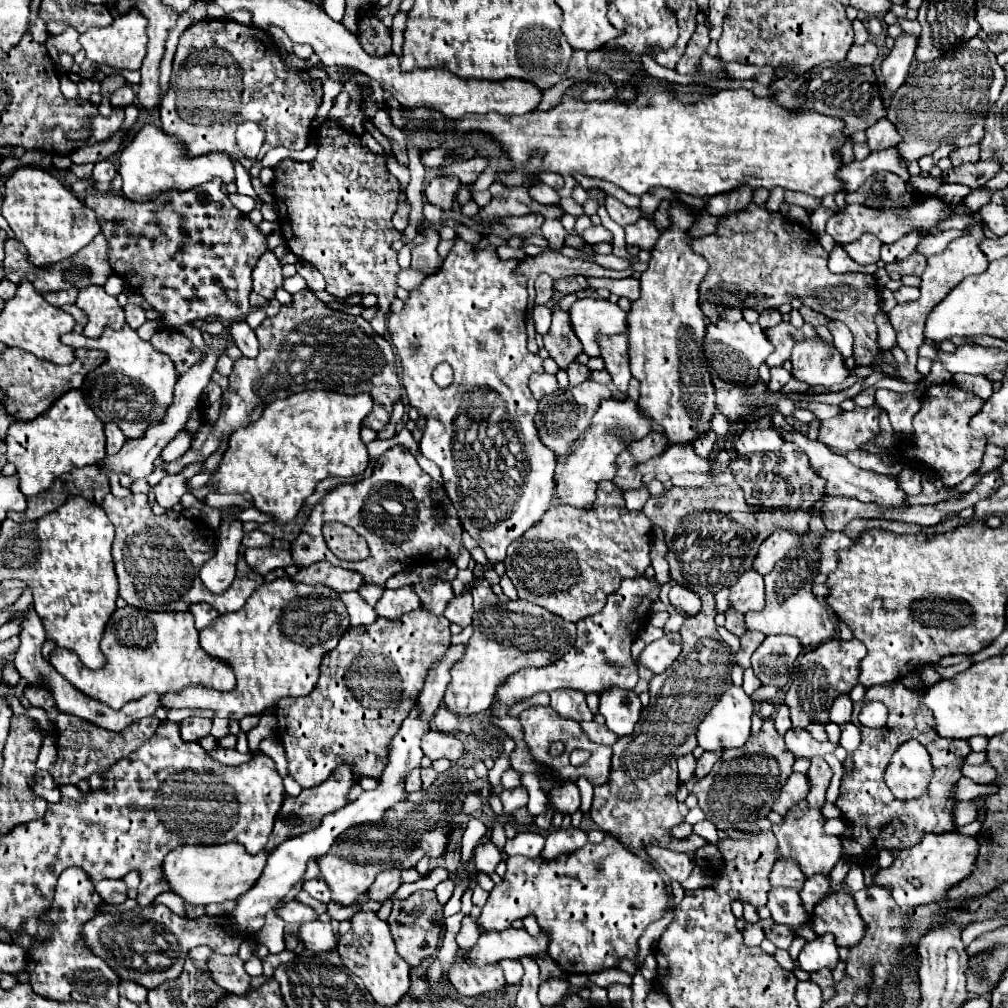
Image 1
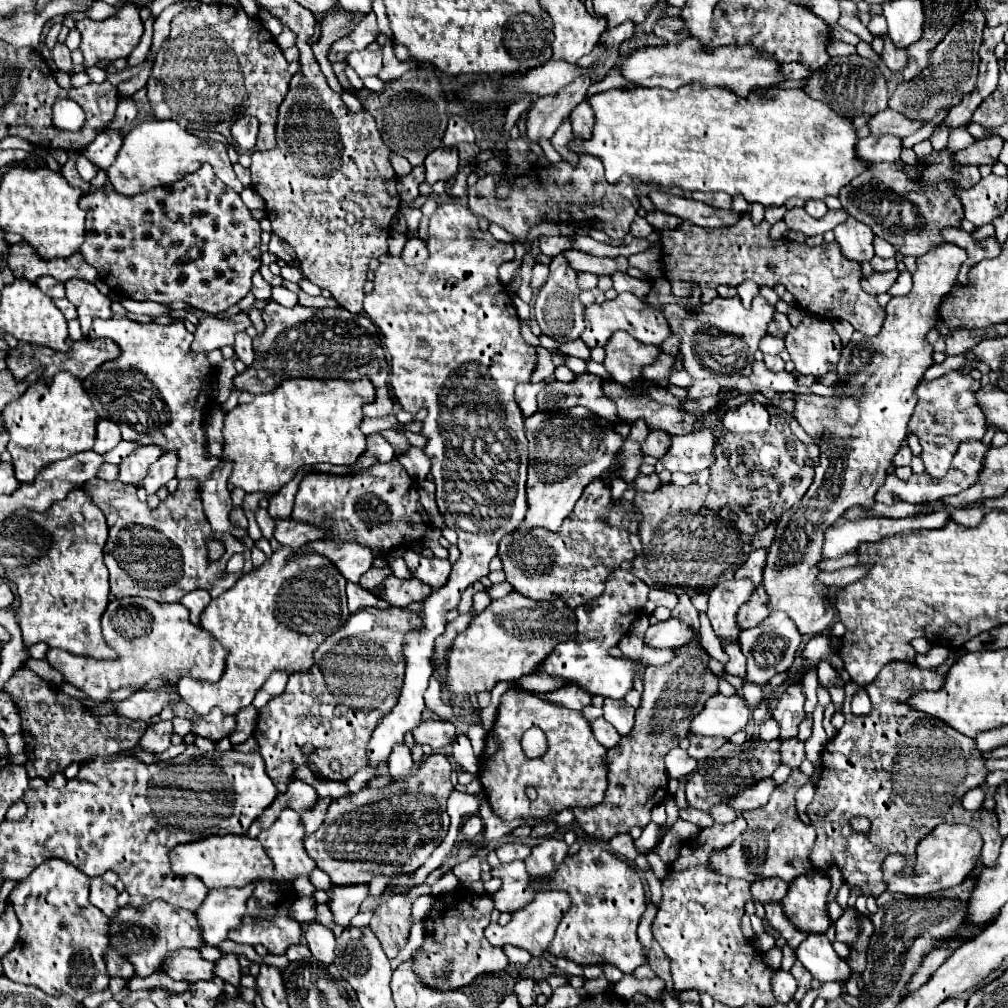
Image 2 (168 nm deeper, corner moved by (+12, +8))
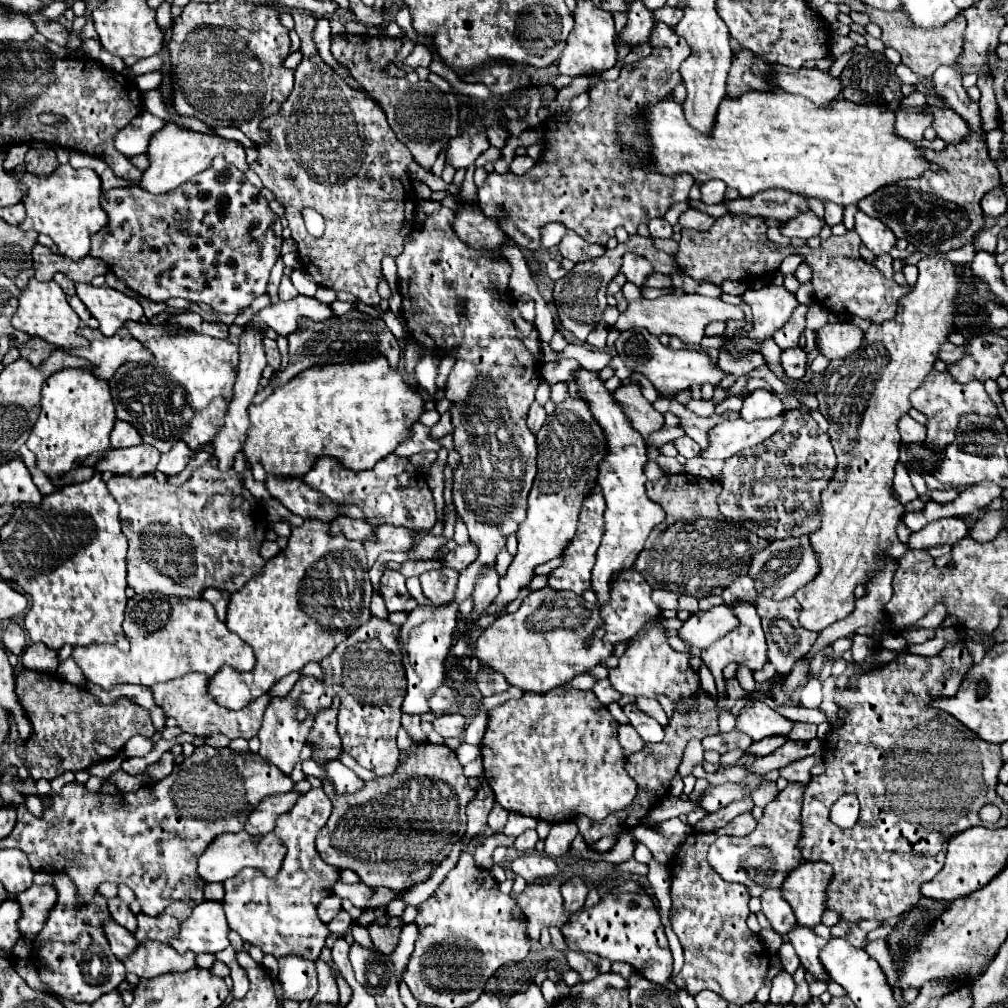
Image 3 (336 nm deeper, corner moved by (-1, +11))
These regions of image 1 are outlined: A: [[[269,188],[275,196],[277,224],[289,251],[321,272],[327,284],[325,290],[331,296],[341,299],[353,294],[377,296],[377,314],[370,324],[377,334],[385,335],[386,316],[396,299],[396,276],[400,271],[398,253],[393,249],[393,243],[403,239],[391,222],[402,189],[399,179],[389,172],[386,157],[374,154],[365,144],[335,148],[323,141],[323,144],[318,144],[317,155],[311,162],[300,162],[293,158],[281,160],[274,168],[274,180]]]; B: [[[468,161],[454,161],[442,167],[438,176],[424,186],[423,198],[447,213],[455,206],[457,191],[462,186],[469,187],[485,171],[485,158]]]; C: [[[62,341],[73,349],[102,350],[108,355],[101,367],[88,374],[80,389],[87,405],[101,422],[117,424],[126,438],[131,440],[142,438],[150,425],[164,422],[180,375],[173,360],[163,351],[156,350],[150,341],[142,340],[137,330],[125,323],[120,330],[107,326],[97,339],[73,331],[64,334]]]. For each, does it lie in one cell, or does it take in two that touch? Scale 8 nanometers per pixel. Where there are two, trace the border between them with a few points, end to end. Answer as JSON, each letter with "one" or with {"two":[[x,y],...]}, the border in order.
{"A":"one","B":{"two":[[439,174],[453,174],[462,185]]},"C":"one"}

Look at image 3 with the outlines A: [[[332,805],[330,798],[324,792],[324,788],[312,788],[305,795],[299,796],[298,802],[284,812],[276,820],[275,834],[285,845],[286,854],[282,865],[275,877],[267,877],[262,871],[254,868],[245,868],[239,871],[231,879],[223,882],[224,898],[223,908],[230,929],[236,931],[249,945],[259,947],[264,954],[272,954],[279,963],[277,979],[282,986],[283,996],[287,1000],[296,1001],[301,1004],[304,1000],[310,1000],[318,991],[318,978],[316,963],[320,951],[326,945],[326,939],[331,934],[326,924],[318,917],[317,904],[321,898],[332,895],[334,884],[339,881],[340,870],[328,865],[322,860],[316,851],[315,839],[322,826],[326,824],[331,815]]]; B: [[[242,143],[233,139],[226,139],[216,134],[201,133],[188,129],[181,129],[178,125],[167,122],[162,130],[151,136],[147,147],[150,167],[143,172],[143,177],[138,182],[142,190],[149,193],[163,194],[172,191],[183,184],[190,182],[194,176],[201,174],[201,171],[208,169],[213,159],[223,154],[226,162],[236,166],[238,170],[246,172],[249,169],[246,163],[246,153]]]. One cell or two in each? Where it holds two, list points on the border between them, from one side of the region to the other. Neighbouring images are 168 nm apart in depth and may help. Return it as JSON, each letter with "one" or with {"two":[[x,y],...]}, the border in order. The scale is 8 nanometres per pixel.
{"A":{"two":[[277,959],[282,955],[295,953],[313,961]]},"B":"one"}

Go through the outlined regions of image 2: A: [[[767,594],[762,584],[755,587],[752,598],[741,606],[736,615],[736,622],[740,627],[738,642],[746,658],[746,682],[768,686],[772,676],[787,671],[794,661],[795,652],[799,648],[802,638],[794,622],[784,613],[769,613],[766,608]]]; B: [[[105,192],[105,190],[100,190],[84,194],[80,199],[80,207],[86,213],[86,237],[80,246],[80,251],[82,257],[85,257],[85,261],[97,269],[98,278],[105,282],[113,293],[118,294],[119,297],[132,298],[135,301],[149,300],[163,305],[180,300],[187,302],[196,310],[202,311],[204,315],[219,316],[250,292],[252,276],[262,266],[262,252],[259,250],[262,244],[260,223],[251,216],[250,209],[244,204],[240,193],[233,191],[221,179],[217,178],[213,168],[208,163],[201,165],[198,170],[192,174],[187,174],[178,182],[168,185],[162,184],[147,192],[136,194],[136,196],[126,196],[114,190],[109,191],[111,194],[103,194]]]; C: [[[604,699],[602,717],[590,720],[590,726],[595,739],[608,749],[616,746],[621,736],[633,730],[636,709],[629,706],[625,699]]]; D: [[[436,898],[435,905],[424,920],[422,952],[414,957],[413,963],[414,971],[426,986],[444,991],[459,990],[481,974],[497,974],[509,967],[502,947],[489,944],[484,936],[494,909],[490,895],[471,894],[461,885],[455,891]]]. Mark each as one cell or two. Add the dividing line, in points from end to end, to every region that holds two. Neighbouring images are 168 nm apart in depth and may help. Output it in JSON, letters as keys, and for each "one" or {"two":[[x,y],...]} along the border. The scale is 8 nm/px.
{"A":{"two":[[769,615],[758,624],[740,631]]},"B":"one","C":{"two":[[601,717],[612,726],[620,736]]},"D":"one"}

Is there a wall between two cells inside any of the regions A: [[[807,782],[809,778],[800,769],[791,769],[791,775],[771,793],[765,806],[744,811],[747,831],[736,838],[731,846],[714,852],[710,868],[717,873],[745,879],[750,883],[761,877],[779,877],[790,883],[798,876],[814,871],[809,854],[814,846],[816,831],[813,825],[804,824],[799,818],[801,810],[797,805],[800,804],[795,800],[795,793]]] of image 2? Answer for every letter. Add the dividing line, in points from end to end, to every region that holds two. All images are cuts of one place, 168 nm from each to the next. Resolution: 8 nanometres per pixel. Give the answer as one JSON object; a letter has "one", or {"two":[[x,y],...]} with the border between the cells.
{"A":"one"}

